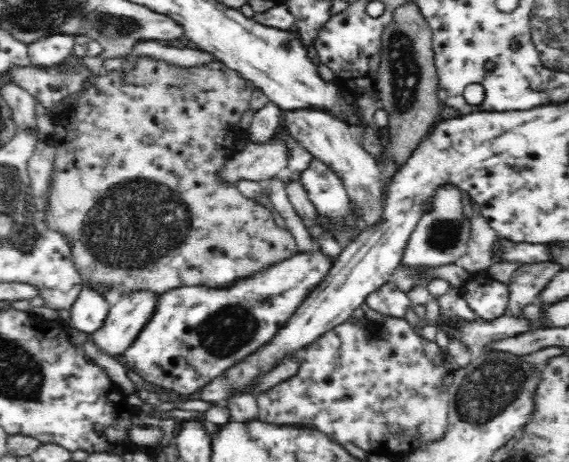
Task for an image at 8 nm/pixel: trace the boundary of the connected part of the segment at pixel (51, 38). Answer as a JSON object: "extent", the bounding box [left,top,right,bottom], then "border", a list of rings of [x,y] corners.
{"extent":[28,33,76,67],"border":[[[48,33],[46,36],[28,44],[30,57],[43,67],[59,65],[70,52],[76,35],[70,33]]]}

